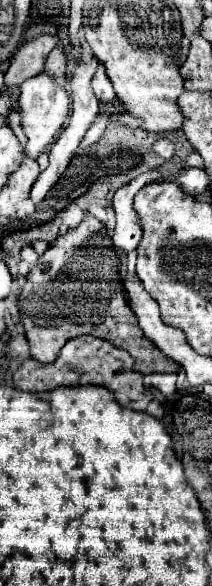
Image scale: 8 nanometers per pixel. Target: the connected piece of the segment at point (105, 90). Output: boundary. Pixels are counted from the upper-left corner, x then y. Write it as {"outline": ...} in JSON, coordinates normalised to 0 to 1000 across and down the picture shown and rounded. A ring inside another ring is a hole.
{"outline":[[[462,111],[453,125],[443,125],[443,131],[434,131],[434,152],[443,152],[453,166],[462,166],[472,172],[491,172],[491,176],[519,176],[519,172],[538,172],[538,169],[547,169],[538,148],[528,148],[528,142],[519,142],[509,128],[500,128],[491,111]]]}

